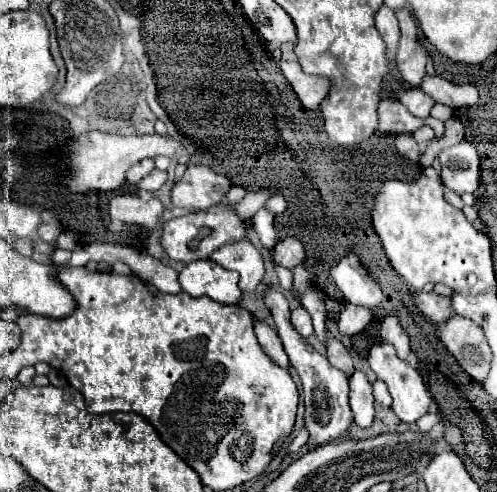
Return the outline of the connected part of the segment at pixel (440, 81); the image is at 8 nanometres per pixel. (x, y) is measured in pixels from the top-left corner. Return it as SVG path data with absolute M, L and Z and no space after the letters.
M425 76L423 84L419 86L427 96L435 102L441 102L451 108L462 108L475 105L479 101L479 93L473 84L451 84L441 76Z

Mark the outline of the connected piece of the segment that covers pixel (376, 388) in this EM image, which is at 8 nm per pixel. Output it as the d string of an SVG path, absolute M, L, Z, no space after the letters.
M375 380L373 382L373 394L375 394L375 400L379 404L391 404L391 396L389 396L387 384L383 380Z

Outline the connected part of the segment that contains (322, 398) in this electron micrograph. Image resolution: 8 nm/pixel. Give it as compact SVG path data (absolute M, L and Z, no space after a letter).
M269 290L263 294L263 300L267 308L273 314L277 334L283 342L283 348L289 356L291 366L299 372L301 384L303 384L303 394L305 394L305 428L309 432L309 444L319 446L323 442L335 442L335 440L345 440L345 432L353 426L353 412L349 408L349 382L343 372L333 368L325 356L321 356L291 324L291 310L285 300L285 296L277 290Z

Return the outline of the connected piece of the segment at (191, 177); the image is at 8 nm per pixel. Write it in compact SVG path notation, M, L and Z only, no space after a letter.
M189 166L185 176L173 186L171 200L179 208L207 210L213 204L223 202L231 188L229 178L219 178L209 166Z

